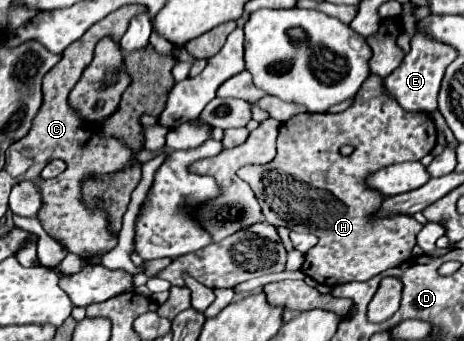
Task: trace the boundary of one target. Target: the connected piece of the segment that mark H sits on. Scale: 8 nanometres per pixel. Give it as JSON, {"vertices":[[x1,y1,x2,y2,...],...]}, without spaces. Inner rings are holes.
{"vertices":[[368,75,368,79,362,83,358,95,354,97,354,103,352,103,346,111,342,111,342,113,298,113,298,115,290,117,288,121,284,121,284,123,280,125,280,129,278,129,278,151,276,151,276,157,274,157,270,163,266,163,266,165,244,165,244,167,238,171,238,177,244,179,244,181,252,187,252,191,254,191,254,195,256,195,256,199,258,199,258,203,260,203,260,207,262,207,262,213,264,213,264,217,266,217,268,223,280,225,280,227,288,227,290,231,312,233,312,235,318,237,318,245,312,247,312,249,306,253,306,261,304,261,304,265,302,265,302,273,304,273,304,275,310,275,310,277,319,284,326,283,326,286,334,287,336,285,342,285,342,283,348,283,348,281,368,281,368,279,372,279,374,275,378,275,378,273,382,273,382,271,386,271,386,269,390,269,390,267,402,265,404,261,408,261,408,259,412,257,410,253,412,253,412,249,414,249,414,245,416,245,416,235,420,233,422,225,420,225,414,217,408,217,408,215,394,215,394,217,388,217,388,219,370,221,368,215,374,213,374,211,380,207,380,203,382,203,384,197,378,195,376,191,370,191,368,187,364,187,364,177,366,177,368,173,372,173,372,171,376,171,376,169,380,169,380,167,392,165,392,163,422,159,424,155,428,155,428,153,434,149,434,145,436,145,436,125,434,125,430,113,426,113,426,111,408,113,406,109,400,107,400,103,398,103,392,95,388,95,388,93,384,91,384,79,382,79,382,77,378,77,378,75],[342,145,354,145,352,155,344,157,344,155,340,153,340,147,342,147]]}

